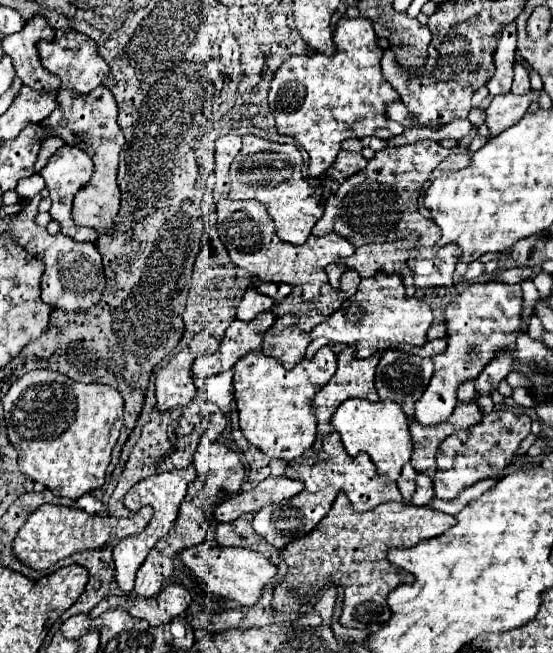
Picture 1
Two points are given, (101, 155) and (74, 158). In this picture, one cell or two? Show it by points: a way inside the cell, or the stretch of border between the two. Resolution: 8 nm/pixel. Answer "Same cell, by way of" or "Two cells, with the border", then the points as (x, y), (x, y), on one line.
Two cells, with the border (65, 144), (80, 146), (93, 161), (93, 175), (84, 188), (78, 189), (77, 195), (73, 200), (72, 213)

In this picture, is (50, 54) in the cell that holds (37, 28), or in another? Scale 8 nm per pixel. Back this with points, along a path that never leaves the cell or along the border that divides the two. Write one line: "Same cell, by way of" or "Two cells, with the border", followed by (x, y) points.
Two cells, with the border (56, 33), (52, 41), (40, 41), (38, 43), (38, 51), (40, 52), (39, 56), (43, 66), (58, 77), (60, 89)

